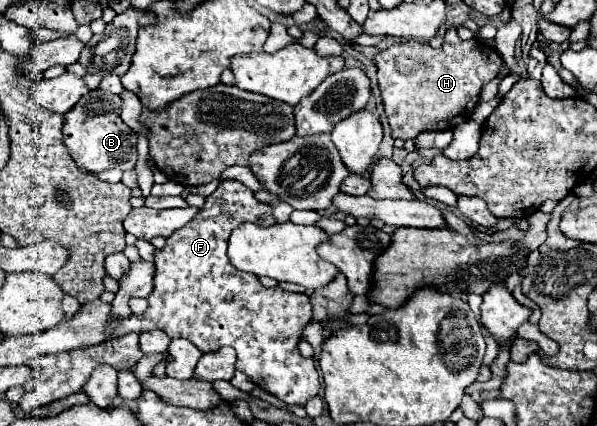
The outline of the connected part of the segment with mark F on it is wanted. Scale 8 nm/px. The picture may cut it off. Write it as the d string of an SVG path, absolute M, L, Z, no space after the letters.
M225 180L219 188L207 198L205 206L197 212L197 216L185 224L181 230L173 232L167 238L167 246L157 252L157 272L155 272L155 288L151 292L149 310L143 316L133 316L115 328L113 336L123 336L129 332L151 332L163 330L169 338L187 338L201 352L213 352L223 346L231 346L237 352L237 370L245 372L251 382L269 394L277 396L285 404L305 406L313 396L319 394L319 372L313 364L313 358L303 358L297 350L299 340L303 338L303 330L311 320L311 302L307 294L285 292L281 288L265 288L255 274L239 272L227 258L227 240L243 222L255 222L261 226L273 226L275 218L271 208L259 200L255 200L253 192L237 180Z

